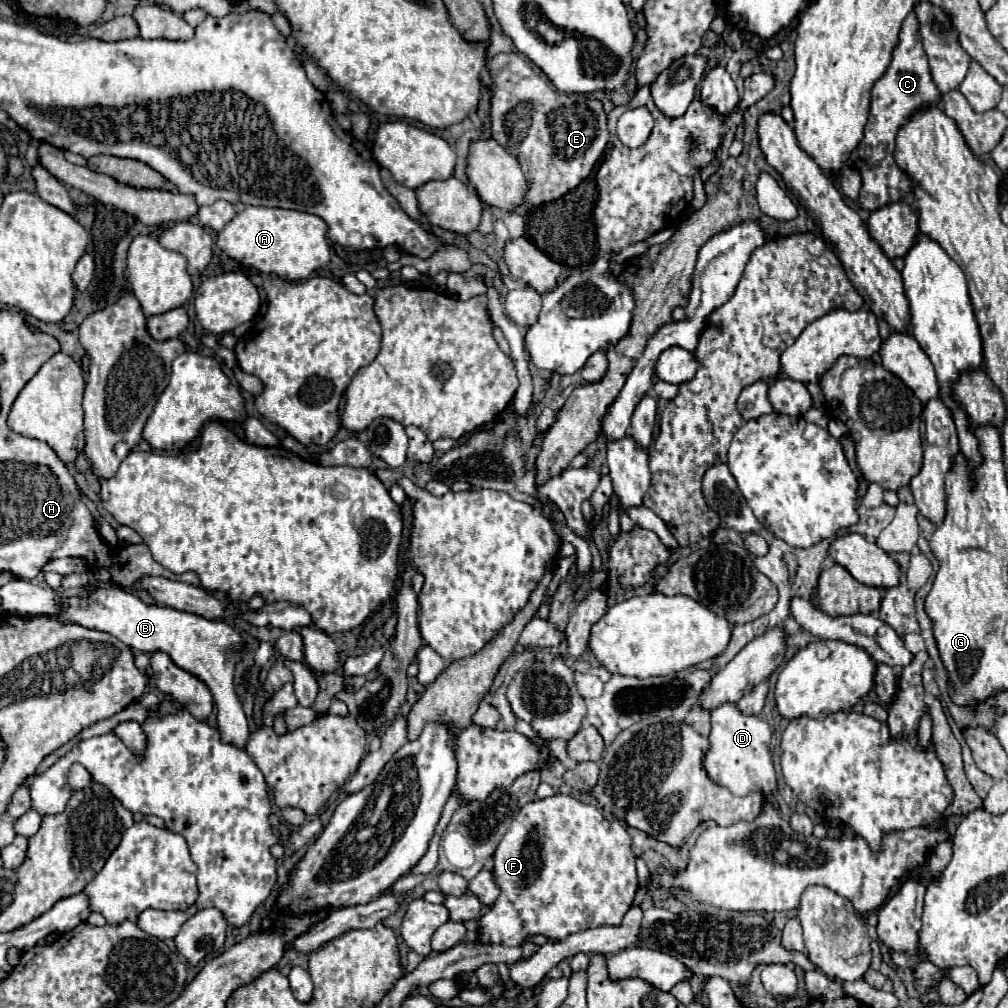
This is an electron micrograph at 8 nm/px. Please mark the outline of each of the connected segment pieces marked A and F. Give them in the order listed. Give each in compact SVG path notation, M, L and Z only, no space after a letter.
M245 207L217 235L217 245L231 259L247 267L255 267L261 273L275 273L289 281L307 279L315 269L327 265L331 257L327 225L321 217L279 207Z
M561 793L521 807L493 855L491 873L501 893L489 913L479 919L477 941L505 947L519 947L533 935L563 941L577 931L601 925L619 925L639 887L635 855L631 851L631 837L627 829L619 821L607 821L597 807L585 805L579 799Z

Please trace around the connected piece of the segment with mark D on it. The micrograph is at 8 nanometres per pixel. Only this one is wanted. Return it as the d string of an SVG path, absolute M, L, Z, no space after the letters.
M725 703L711 711L711 733L709 749L703 759L707 775L717 783L727 787L733 795L745 797L753 791L759 791L763 797L769 797L777 789L777 775L769 753L771 727L759 715L743 715L735 705Z

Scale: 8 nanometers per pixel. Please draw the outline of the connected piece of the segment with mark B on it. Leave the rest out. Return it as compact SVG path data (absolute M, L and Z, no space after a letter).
M107 587L107 589L97 589L89 597L79 597L71 595L65 597L67 607L63 607L55 615L23 615L23 617L47 617L47 619L57 619L61 623L77 623L87 629L97 629L97 631L107 631L119 641L123 641L127 647L135 651L165 651L171 655L171 659L185 671L193 673L199 677L203 683L213 693L215 705L217 705L217 723L219 723L219 733L221 741L245 747L249 739L249 727L247 719L243 713L243 707L235 695L233 687L233 669L235 663L241 659L241 635L233 631L231 625L227 625L221 619L205 619L193 613L177 611L165 605L149 605L137 595L121 589L121 587Z

